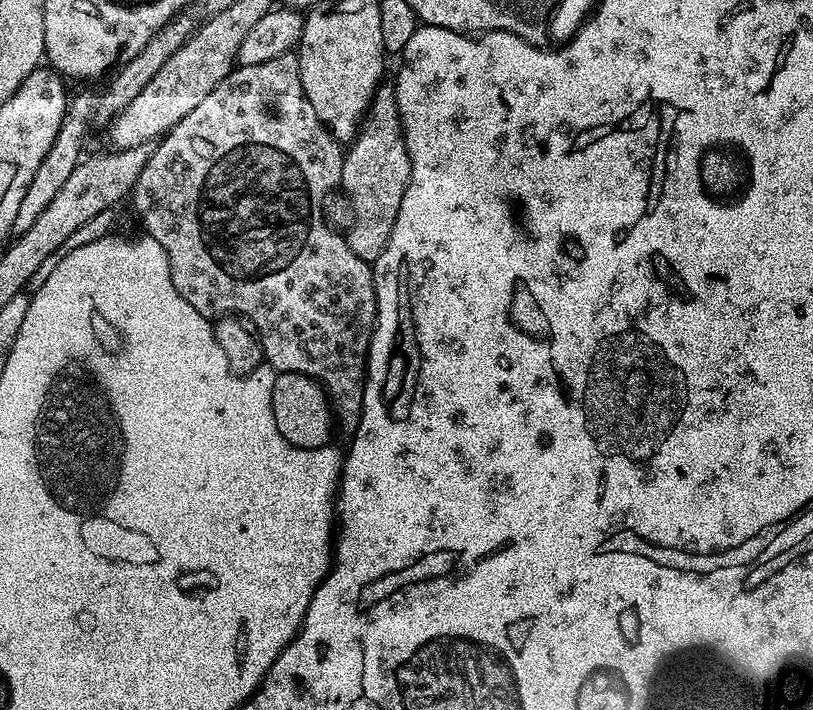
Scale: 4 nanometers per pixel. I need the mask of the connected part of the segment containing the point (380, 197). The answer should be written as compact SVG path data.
M392 86L377 88L372 96L372 104L361 123L356 139L347 145L342 162L342 178L340 188L348 195L352 203L352 225L346 231L346 239L350 250L368 264L375 265L376 259L383 254L390 242L390 234L394 230L394 222L398 218L398 210L402 206L402 198L406 194L406 186L410 182L410 154L404 141L404 127L396 105L396 89Z

